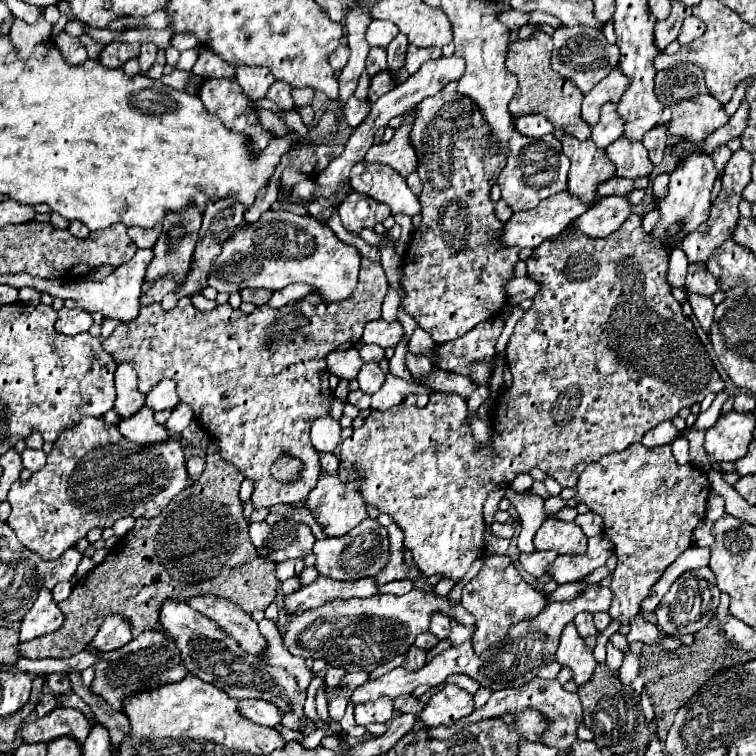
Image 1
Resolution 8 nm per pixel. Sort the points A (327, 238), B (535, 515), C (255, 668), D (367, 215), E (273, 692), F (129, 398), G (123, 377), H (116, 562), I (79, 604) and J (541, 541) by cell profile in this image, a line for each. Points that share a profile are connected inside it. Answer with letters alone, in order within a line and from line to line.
A
B
C E
D
F G
H I
J

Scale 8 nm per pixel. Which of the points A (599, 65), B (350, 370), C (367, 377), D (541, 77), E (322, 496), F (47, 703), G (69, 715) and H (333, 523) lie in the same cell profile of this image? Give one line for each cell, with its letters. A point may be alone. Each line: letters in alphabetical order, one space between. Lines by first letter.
A
B
C
D
E H
F
G

